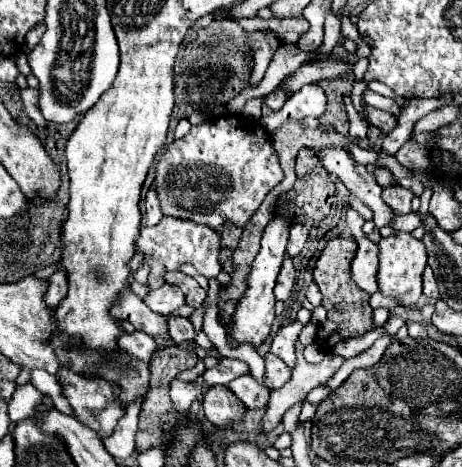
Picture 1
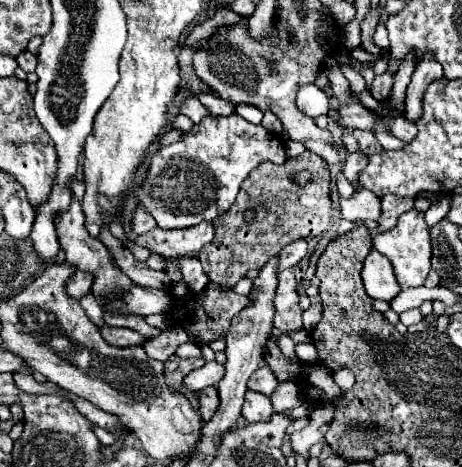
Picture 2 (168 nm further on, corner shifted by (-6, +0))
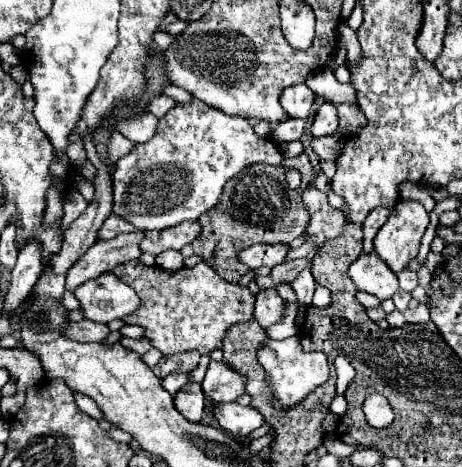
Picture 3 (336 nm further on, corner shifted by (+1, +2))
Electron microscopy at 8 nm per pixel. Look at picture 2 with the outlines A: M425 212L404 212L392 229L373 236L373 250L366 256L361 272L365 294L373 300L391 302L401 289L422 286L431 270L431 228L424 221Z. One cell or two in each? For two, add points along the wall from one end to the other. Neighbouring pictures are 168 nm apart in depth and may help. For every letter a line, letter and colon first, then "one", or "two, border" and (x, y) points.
A: two, border (373, 249), (377, 249), (390, 262), (395, 279), (401, 288)

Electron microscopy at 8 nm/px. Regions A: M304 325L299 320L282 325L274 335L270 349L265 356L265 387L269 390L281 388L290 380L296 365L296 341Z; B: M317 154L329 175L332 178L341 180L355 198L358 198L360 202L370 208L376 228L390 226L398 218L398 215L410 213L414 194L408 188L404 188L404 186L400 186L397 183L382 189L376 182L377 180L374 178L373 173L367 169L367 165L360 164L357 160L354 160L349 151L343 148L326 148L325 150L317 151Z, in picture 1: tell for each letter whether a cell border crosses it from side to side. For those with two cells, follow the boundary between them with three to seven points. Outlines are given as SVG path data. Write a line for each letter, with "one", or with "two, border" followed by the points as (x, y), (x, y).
A: two, border (269, 351), (281, 357), (292, 368)
B: two, border (383, 189), (380, 194), (381, 198), (397, 215)

